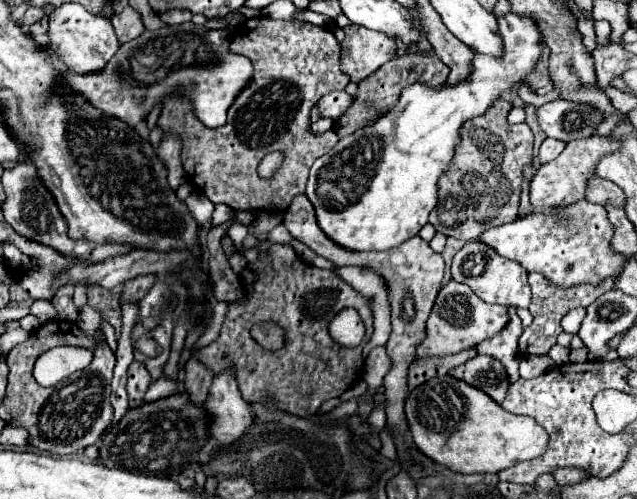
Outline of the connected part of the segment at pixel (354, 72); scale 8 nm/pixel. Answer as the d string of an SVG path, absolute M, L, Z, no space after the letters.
M355 23L343 27L343 31L345 41L341 43L341 67L351 81L359 83L383 63L393 59L395 43L381 31L373 31Z

